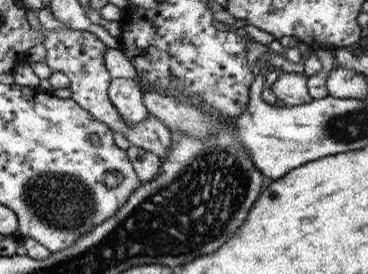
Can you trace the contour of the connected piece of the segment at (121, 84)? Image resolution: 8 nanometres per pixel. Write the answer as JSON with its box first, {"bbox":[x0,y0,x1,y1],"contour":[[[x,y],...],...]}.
{"bbox":[107,78,147,125],"contour":[[[110,78],[107,96],[126,125],[140,125],[147,116],[142,105],[143,85],[136,78]]]}

